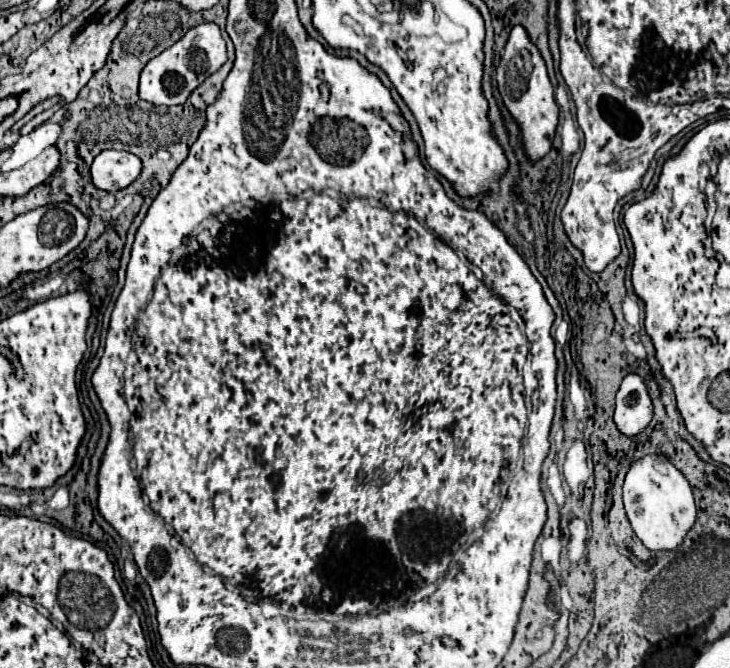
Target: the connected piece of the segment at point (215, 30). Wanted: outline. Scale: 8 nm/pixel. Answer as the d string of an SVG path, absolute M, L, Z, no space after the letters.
M205 22L195 28L191 28L181 40L177 40L171 48L163 50L159 56L147 62L147 66L141 72L139 82L139 98L147 100L151 104L183 104L189 94L213 72L217 72L227 62L225 54L225 40L221 36L221 30L215 22Z

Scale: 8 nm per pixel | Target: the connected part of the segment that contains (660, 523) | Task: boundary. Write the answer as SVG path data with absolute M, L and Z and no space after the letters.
M645 456L631 464L623 484L623 504L637 538L651 552L669 552L679 548L697 520L691 486L665 456Z

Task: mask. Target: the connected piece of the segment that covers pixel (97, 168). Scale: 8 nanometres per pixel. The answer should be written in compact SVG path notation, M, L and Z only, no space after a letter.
M103 150L91 166L91 180L95 188L105 192L119 192L127 188L141 174L141 160L123 150Z

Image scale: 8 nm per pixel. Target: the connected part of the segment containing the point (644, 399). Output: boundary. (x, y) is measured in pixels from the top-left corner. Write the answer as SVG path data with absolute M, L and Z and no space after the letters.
M627 374L621 382L615 400L613 420L617 430L627 438L633 438L649 426L651 418L653 418L653 404L647 394L643 378L637 374Z

